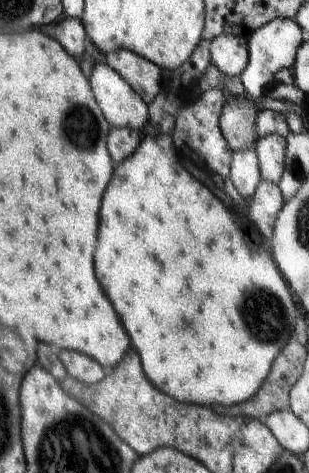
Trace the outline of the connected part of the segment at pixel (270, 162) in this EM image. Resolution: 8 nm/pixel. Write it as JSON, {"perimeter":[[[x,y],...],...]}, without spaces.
{"perimeter":[[[268,134],[258,137],[253,146],[258,159],[261,178],[278,184],[282,178],[286,154],[286,135]]]}

